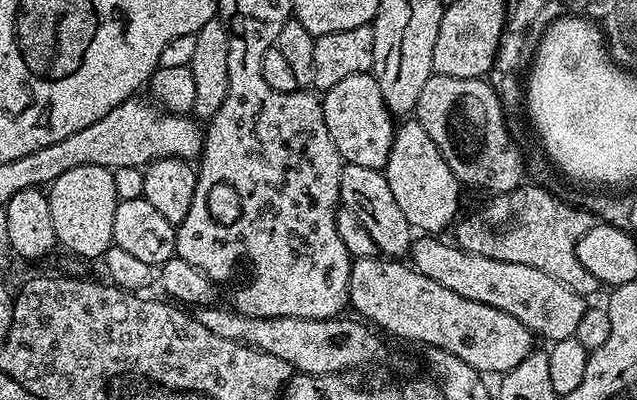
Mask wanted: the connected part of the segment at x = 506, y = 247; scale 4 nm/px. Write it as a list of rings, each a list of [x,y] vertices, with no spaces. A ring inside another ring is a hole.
[[[521,183],[508,193],[497,193],[489,198],[481,209],[465,217],[463,214],[455,222],[455,244],[474,255],[538,267],[538,271],[546,271],[546,275],[558,279],[558,283],[570,287],[581,297],[591,298],[591,293],[598,289],[598,282],[586,267],[582,267],[576,244],[592,228],[592,213],[579,205],[569,204],[536,183]]]

